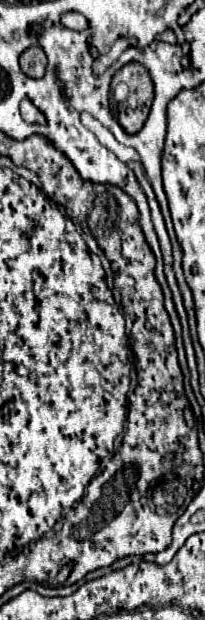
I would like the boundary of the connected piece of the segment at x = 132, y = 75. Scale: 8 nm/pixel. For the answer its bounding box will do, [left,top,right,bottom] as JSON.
[111,62,153,134]

